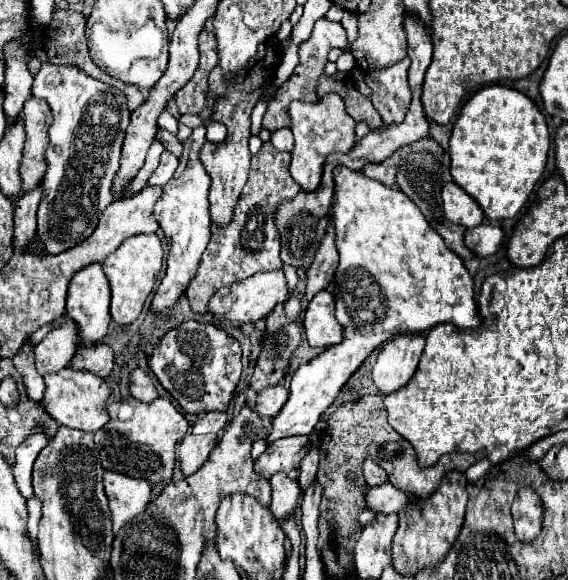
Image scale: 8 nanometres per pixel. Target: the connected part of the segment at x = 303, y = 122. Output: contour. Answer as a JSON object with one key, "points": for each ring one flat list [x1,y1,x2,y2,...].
{"points":[[335,93,325,95,317,103,301,103,293,101,289,105,289,115,291,115,291,131,295,135,295,147,291,153,291,177,305,189,305,191,315,191,321,185,321,173,323,173,323,163,327,155,331,153,349,153,357,141,355,135,355,121,345,113,343,99]]}

